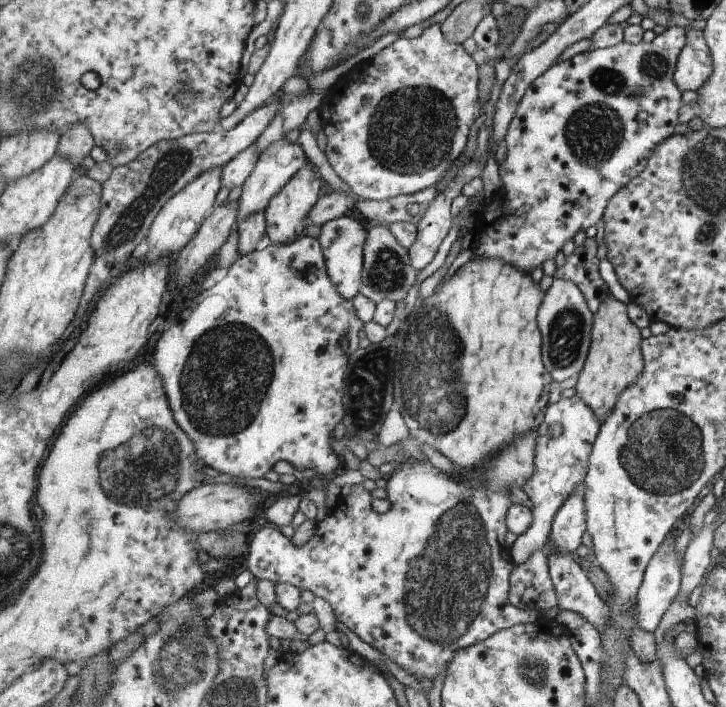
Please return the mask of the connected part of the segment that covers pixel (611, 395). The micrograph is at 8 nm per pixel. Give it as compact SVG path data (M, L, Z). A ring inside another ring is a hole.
M609 295L604 304L594 314L592 345L588 352L584 369L578 376L575 389L577 393L594 410L602 424L613 412L621 393L633 386L645 368L642 352L641 330L631 322L627 314L627 305Z

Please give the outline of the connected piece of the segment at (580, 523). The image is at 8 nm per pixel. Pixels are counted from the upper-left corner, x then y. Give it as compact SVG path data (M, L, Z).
M583 482L575 487L575 490L569 495L563 506L560 506L559 512L555 515L549 540L554 546L552 553L576 553L583 542L585 532L588 532L588 516L586 514L586 484Z

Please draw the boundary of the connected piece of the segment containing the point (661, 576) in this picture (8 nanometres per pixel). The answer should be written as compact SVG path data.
M679 526L672 534L664 540L660 549L653 556L652 561L648 564L648 569L644 574L644 581L638 592L638 607L640 608L640 616L637 624L646 631L655 632L657 626L661 624L665 612L669 610L671 602L675 598L679 598L679 590L682 587L682 566L679 564L679 556L675 550L675 539L679 535L681 526Z

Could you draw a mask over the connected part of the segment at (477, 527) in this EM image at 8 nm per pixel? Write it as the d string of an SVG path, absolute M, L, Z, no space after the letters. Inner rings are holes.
M538 429L517 437L508 447L497 453L482 469L476 471L465 471L467 481L460 482L457 477L451 477L439 468L433 466L428 460L405 461L399 468L393 470L391 478L387 480L385 486L387 499L391 502L391 510L385 514L378 513L373 508L374 498L369 494L369 489L365 486L353 488L351 493L345 498L340 498L337 506L325 511L323 516L316 522L313 538L302 547L295 546L291 538L287 538L280 529L263 527L252 536L249 544L247 556L245 556L248 570L258 580L270 580L275 586L279 583L291 583L300 589L310 590L314 596L323 597L335 611L339 622L343 623L364 642L373 646L380 653L396 663L403 670L414 672L417 678L423 676L431 681L449 660L453 660L459 649L474 645L475 643L487 640L496 632L511 628L515 625L537 622L542 616L541 611L522 609L515 606L510 601L510 590L512 573L515 572L514 558L507 547L508 512L512 508L511 490L520 488L528 484L532 476L536 473L536 450L538 449L538 439L540 432ZM475 483L483 483L484 487L475 487Z

